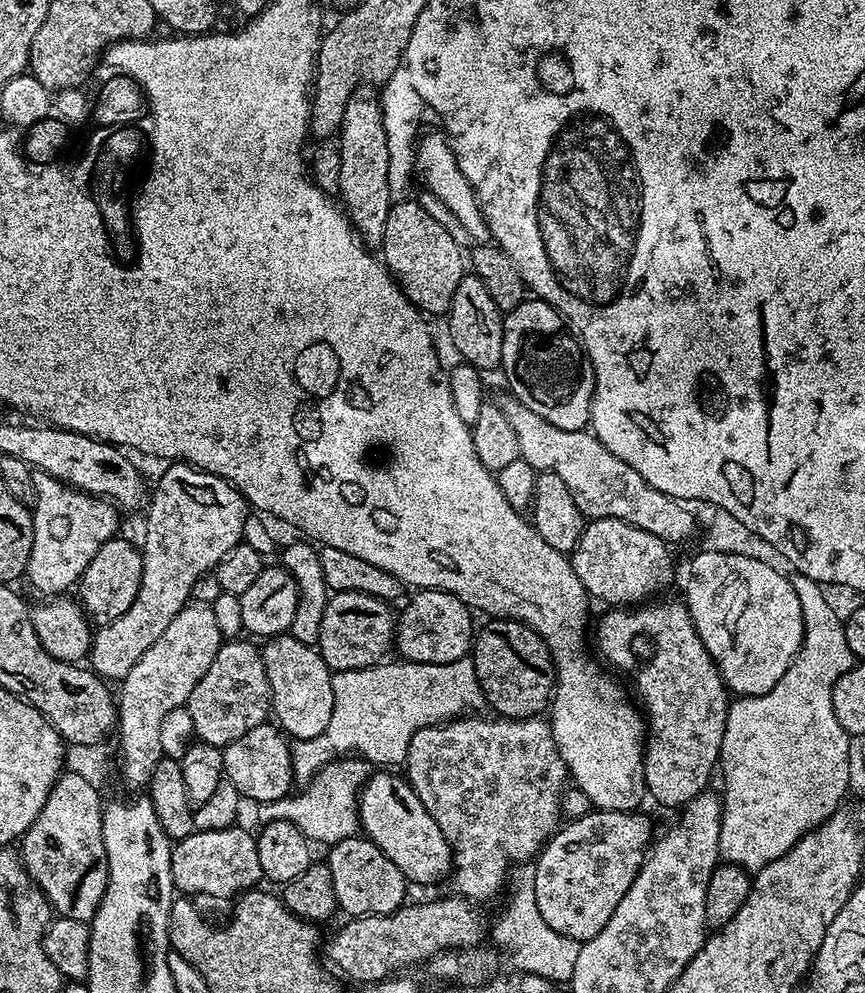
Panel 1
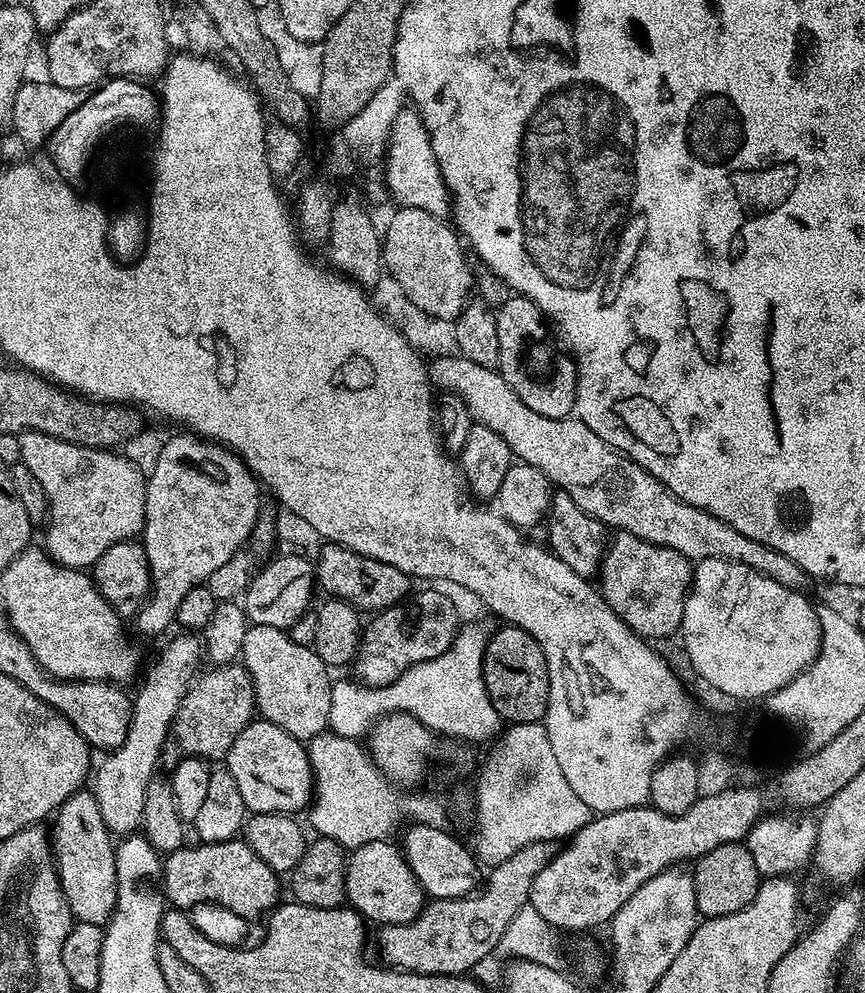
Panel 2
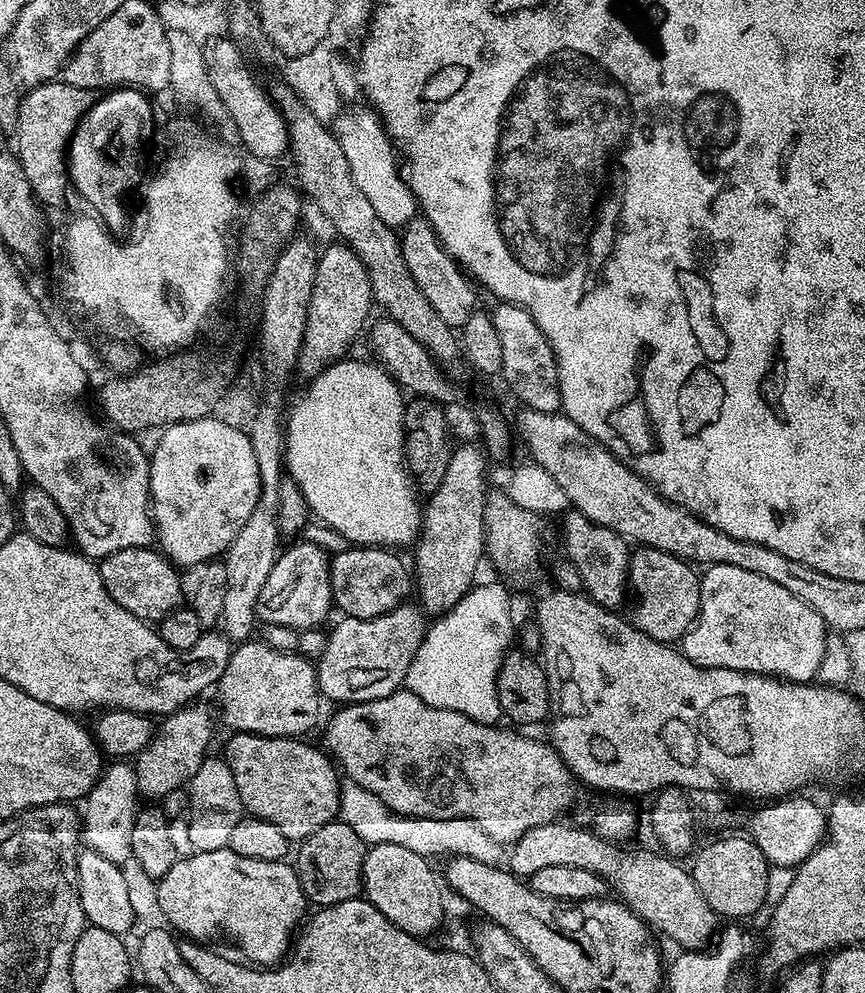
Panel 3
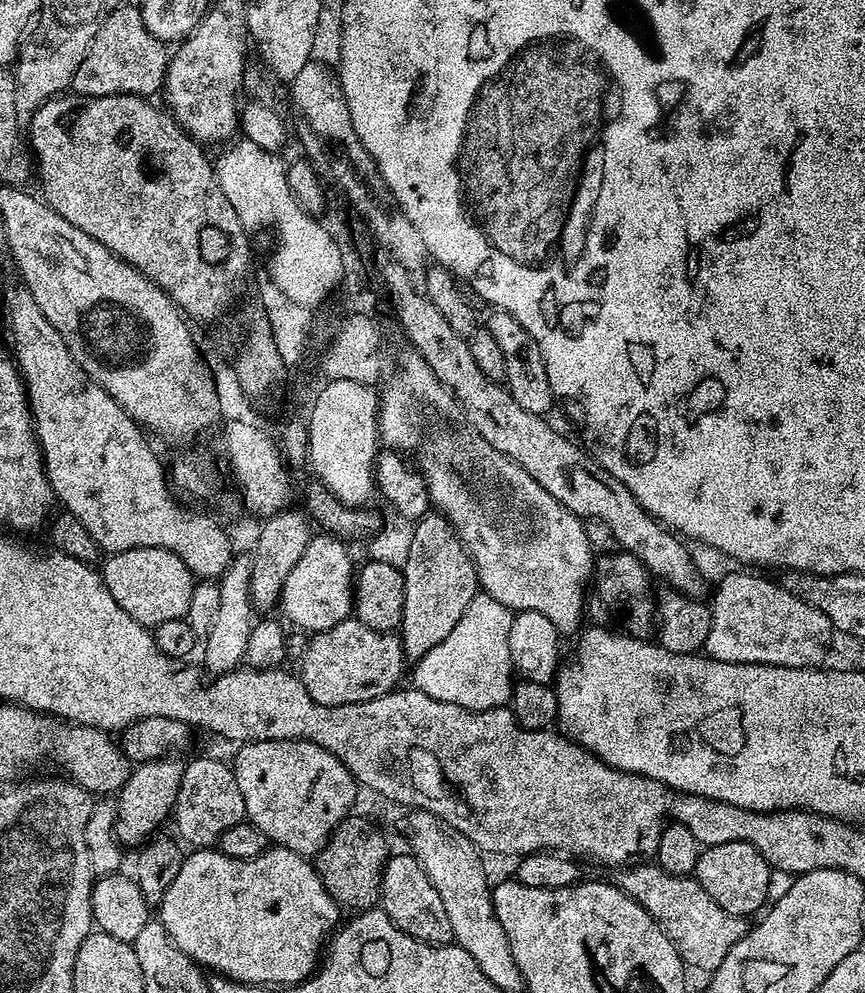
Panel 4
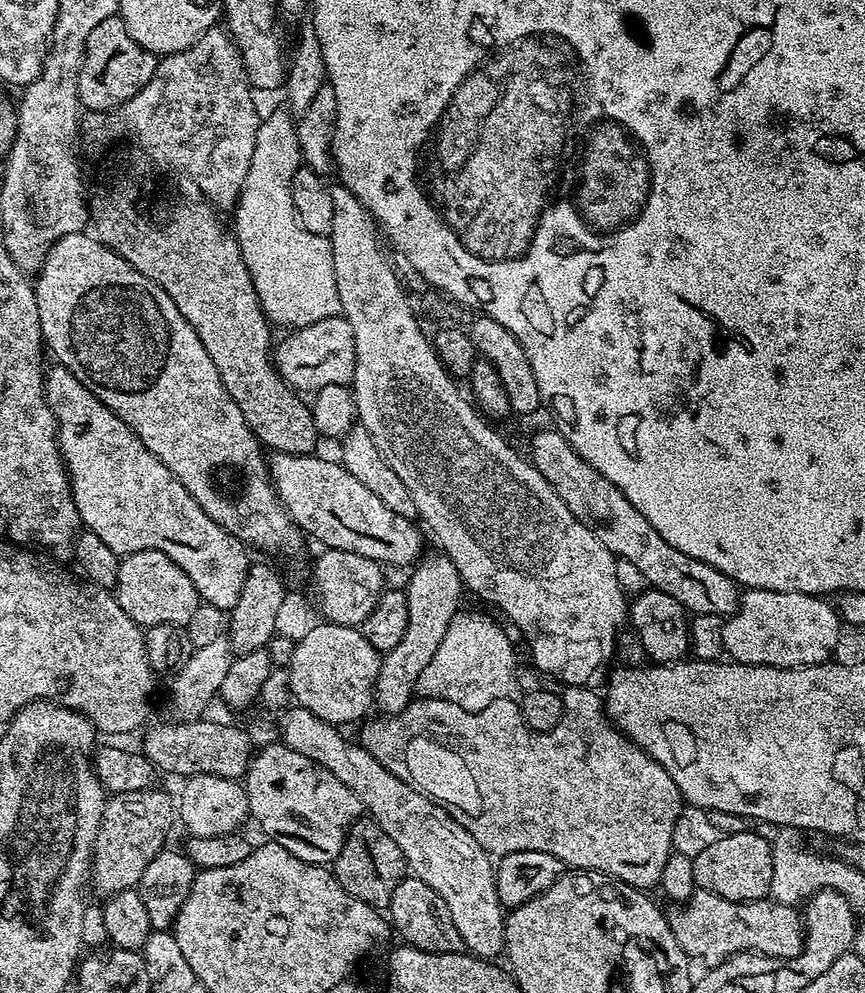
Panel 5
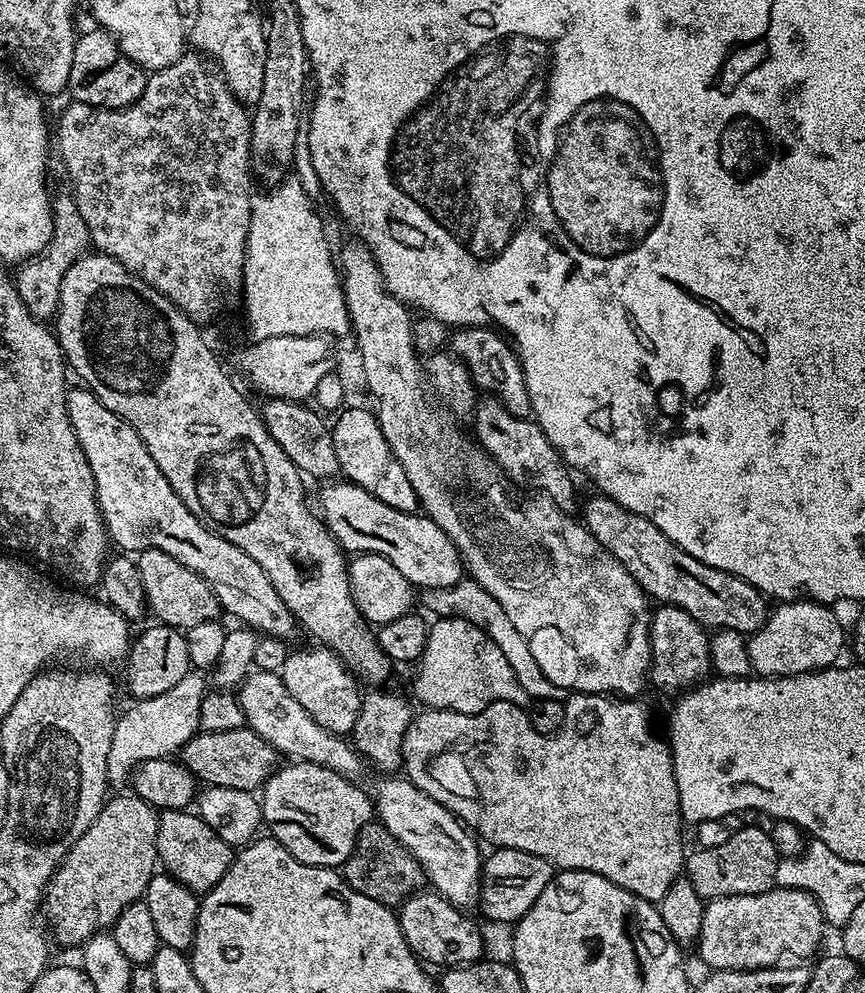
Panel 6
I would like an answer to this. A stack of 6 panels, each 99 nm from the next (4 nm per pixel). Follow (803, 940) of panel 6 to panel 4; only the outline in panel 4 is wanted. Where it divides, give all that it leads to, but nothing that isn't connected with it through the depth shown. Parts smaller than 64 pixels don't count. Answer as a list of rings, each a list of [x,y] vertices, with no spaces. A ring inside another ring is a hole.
[[[655,862],[634,864],[630,868],[619,869],[615,876],[616,887],[630,898],[634,898],[634,902],[638,902],[638,906],[642,906],[646,914],[654,918],[654,922],[664,931],[666,938],[670,938],[670,942],[678,950],[680,959],[689,969],[701,968],[705,974],[715,972],[718,966],[722,966],[722,958],[734,946],[734,942],[744,937],[745,917],[726,914],[726,910],[722,910],[722,906],[718,906],[718,902],[714,902],[714,898],[710,898],[710,894],[706,894],[706,890],[702,890],[702,886],[692,876],[668,876],[666,870],[662,870]]]

